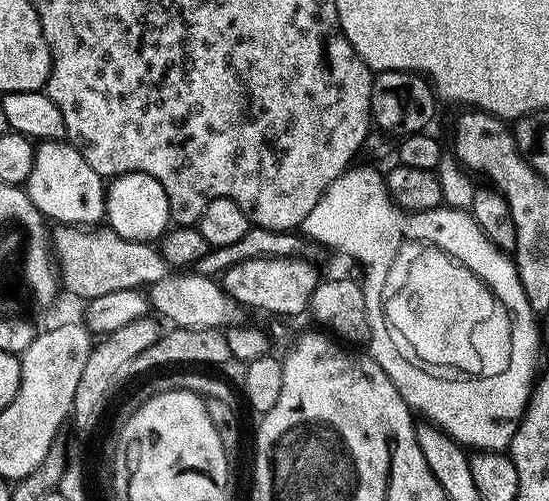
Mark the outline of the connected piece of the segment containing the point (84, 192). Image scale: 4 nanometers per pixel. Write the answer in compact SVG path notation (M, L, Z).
M42 141L34 148L34 160L32 161L32 173L28 173L24 184L26 196L32 201L32 205L36 205L36 209L47 220L53 221L55 224L67 225L98 225L105 220L106 217L106 187L104 186L103 176L96 173L96 169L92 169L92 165L88 165L88 161L84 161L84 157L75 149L73 145L66 141Z

